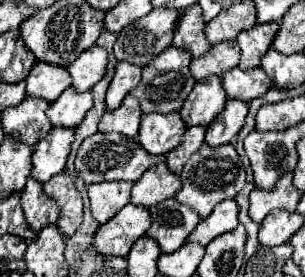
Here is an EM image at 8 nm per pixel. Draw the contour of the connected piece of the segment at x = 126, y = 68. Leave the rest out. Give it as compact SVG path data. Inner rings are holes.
M120 61L116 65L116 73L114 73L114 77L112 77L110 85L108 85L106 99L104 99L106 101L106 109L112 111L112 109L120 107L120 103L128 95L128 91L134 85L138 85L138 81L142 79L140 73L142 73L142 67L138 67L138 65L130 65L126 61Z

